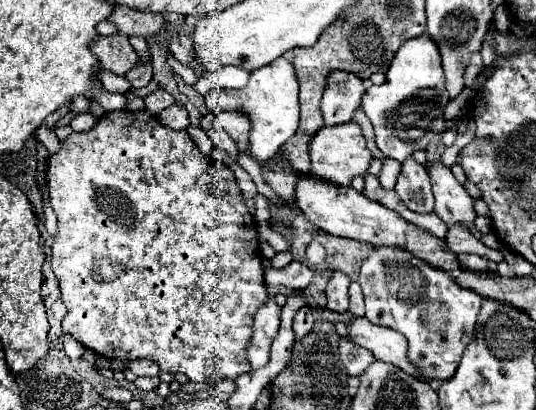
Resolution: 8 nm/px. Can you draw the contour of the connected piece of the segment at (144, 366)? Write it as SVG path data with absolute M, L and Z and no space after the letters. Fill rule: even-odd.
M132 360L132 362L128 362L128 368L136 376L158 376L160 374L158 364L152 360Z

